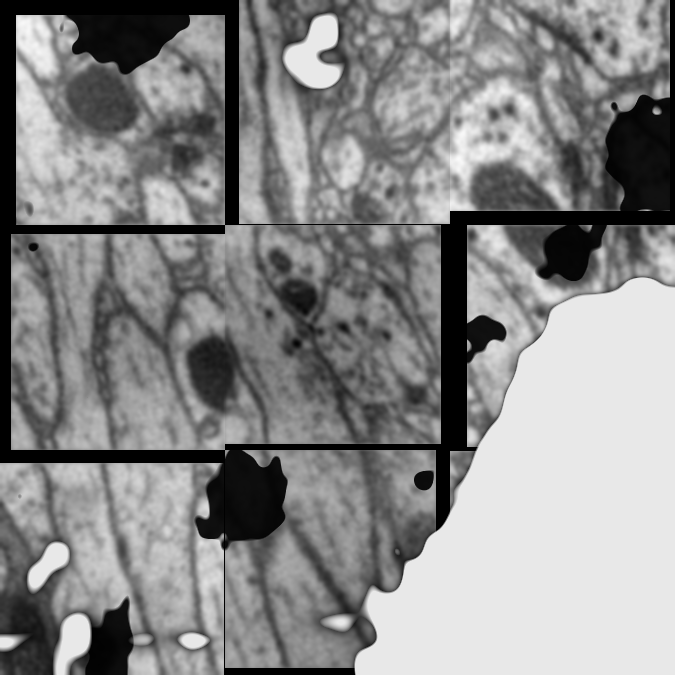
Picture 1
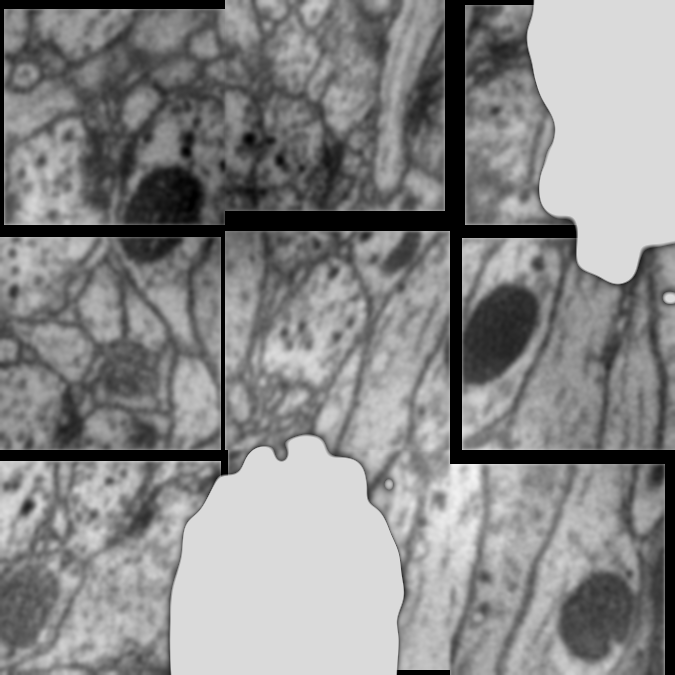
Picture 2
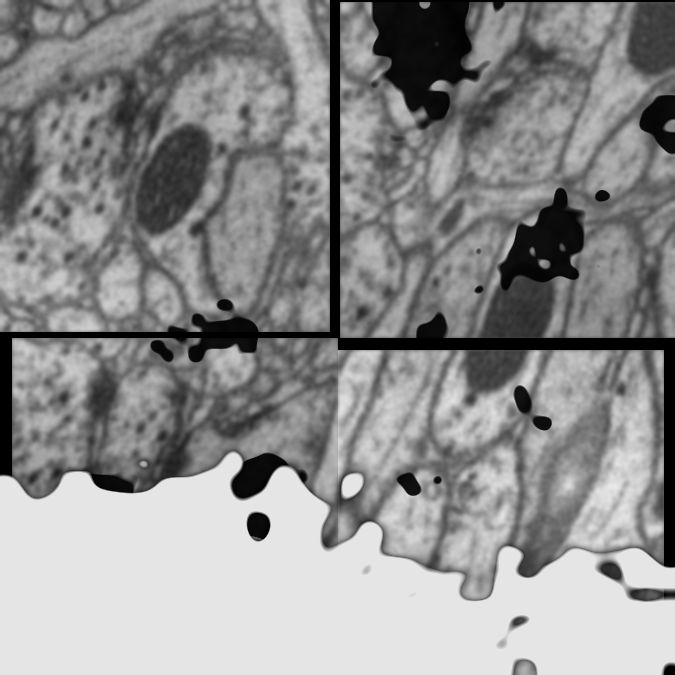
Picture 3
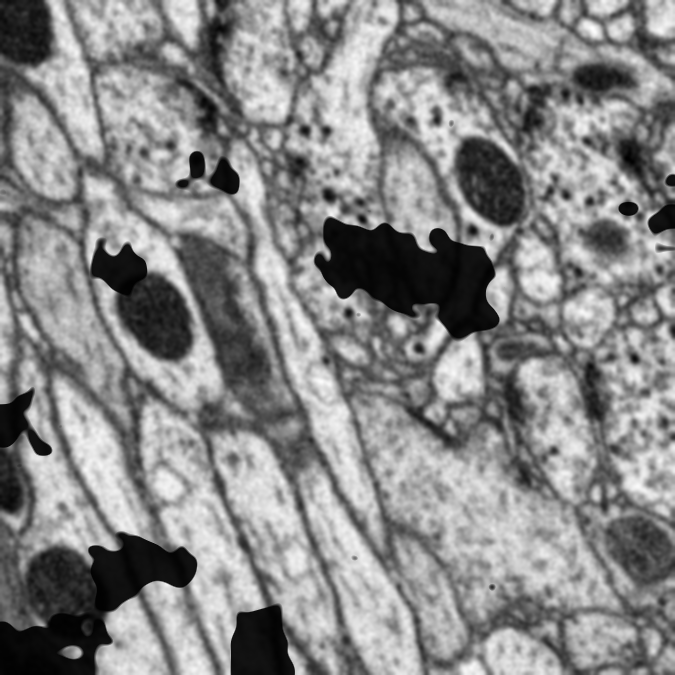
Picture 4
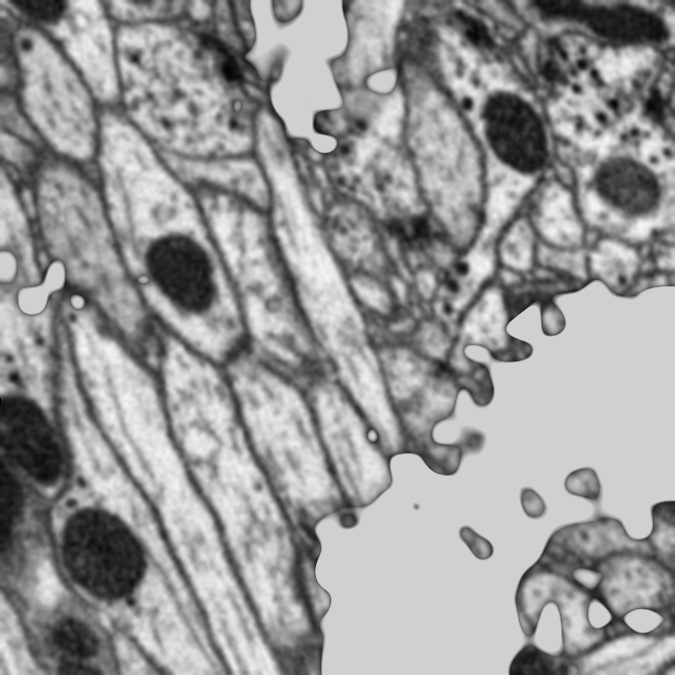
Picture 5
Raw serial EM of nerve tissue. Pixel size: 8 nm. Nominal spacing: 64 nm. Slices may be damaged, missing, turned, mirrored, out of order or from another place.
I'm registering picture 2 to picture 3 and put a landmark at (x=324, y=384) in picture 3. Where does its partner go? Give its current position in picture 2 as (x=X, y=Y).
(x=293, y=425)

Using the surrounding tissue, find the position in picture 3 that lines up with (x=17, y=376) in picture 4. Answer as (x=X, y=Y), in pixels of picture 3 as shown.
(x=644, y=398)

